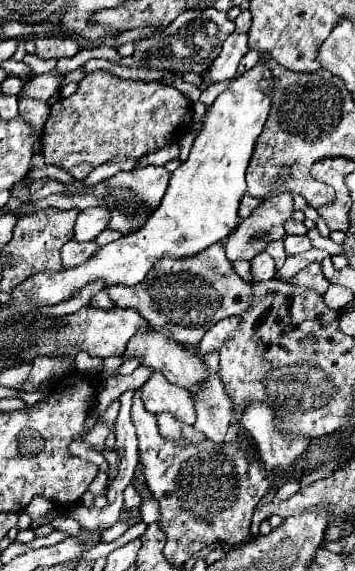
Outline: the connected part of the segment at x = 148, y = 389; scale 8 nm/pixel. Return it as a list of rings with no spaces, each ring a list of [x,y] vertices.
[[[152,370],[152,376],[140,388],[142,402],[148,412],[170,412],[186,424],[194,424],[194,400],[186,388],[170,384],[160,370]]]

